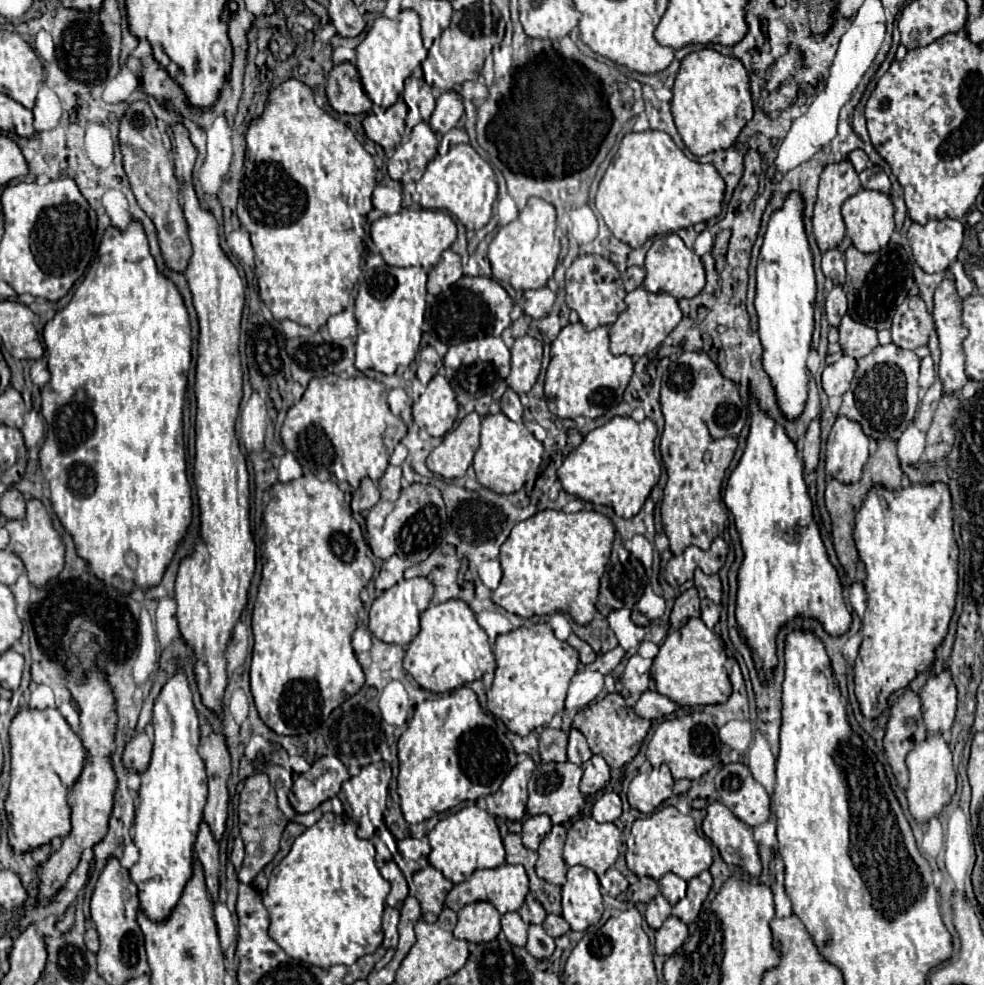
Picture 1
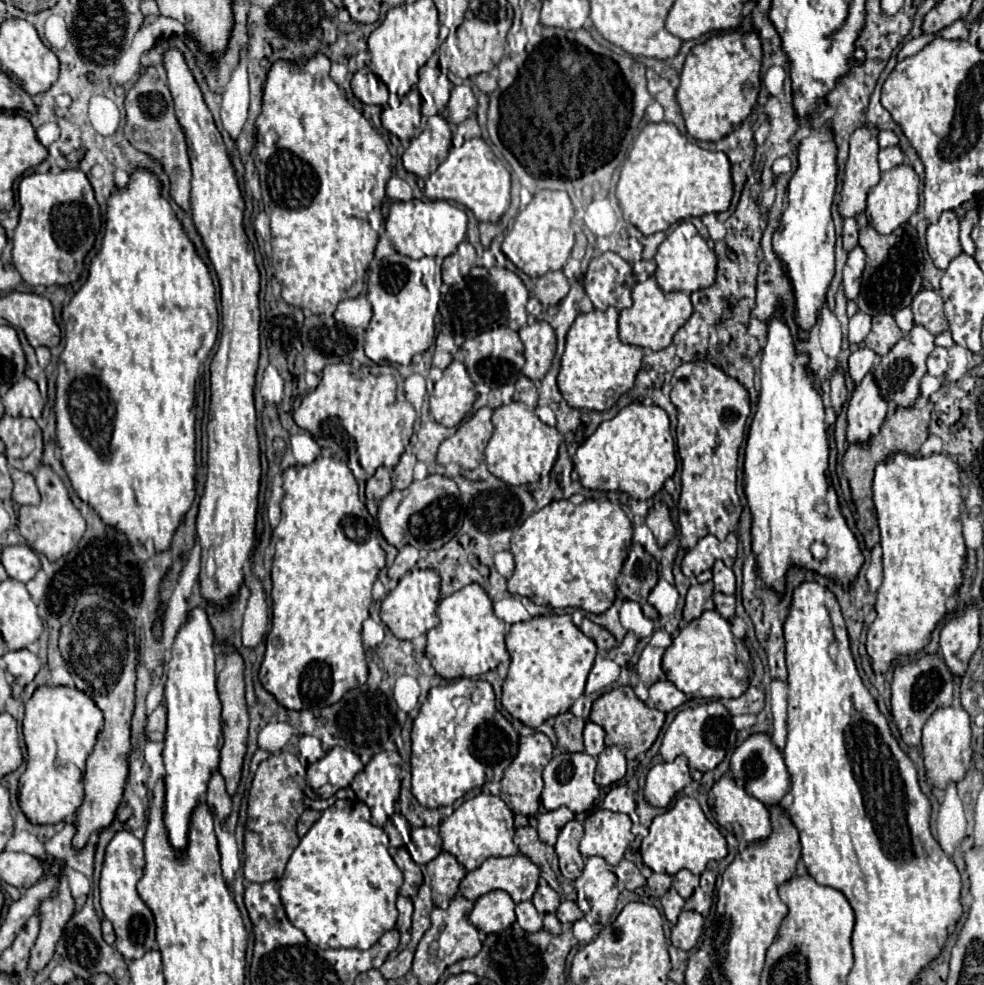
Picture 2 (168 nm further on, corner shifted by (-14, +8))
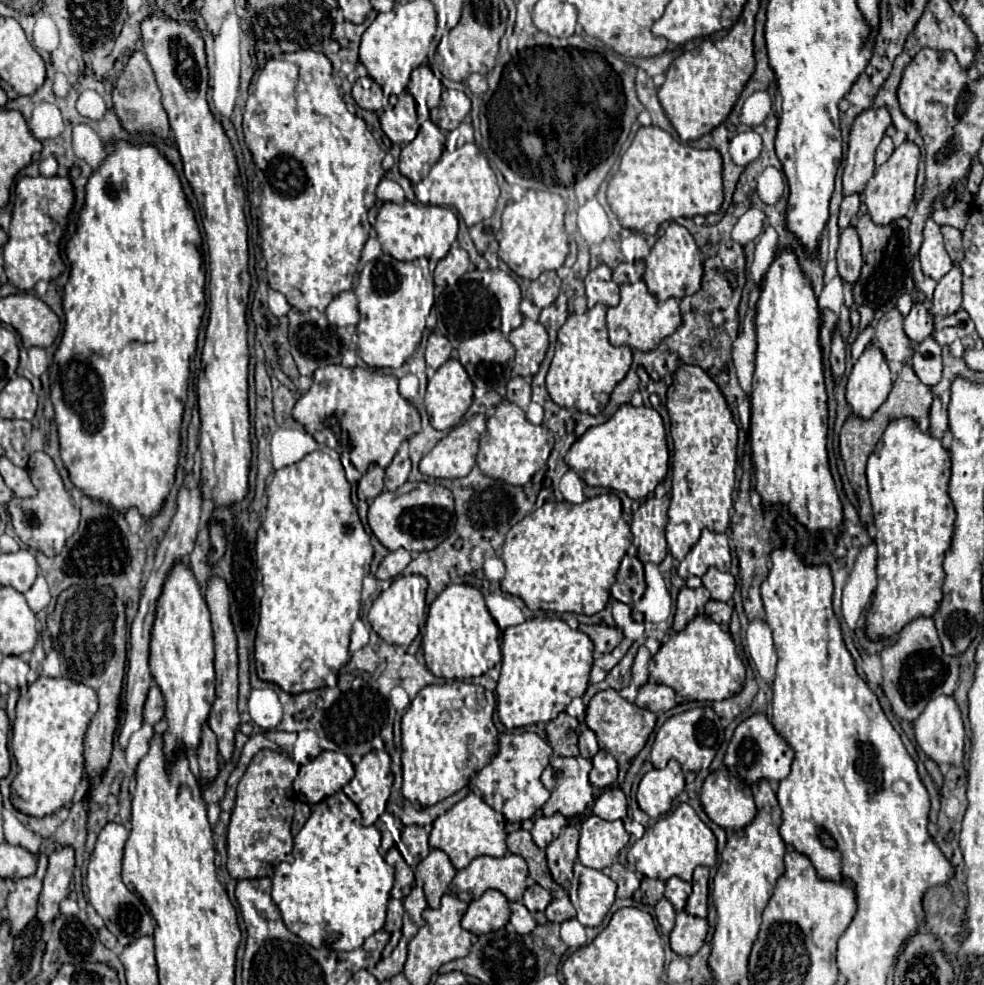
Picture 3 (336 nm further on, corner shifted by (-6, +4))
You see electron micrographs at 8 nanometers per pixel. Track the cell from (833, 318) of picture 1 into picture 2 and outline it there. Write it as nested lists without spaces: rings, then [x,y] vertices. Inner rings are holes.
[[[856,246],[854,250],[850,250],[846,266],[844,266],[844,292],[848,300],[854,300],[860,292],[860,278],[862,278],[862,270],[866,264],[866,254],[860,246]]]

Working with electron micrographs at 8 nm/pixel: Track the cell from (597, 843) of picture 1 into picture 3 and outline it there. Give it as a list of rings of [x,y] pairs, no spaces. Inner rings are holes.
[[[590,816],[581,823],[578,860],[584,866],[602,870],[618,860],[618,854],[626,844],[628,832],[620,820],[606,822],[598,816]]]

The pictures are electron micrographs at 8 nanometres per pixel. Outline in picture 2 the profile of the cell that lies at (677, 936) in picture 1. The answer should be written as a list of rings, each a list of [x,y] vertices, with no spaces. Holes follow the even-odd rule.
[[[684,910],[678,918],[678,924],[672,928],[672,946],[682,948],[682,950],[692,950],[702,934],[704,928],[704,916],[698,912],[688,912]]]

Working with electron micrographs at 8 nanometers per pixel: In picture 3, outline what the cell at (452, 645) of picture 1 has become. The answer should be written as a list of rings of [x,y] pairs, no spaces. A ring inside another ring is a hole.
[[[450,584],[430,604],[426,618],[426,632],[422,638],[422,650],[428,670],[444,680],[470,680],[488,672],[500,664],[502,630],[492,620],[484,596],[478,588],[468,584]]]

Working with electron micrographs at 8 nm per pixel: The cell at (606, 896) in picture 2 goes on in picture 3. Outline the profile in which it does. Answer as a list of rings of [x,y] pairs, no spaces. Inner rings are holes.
[[[580,862],[574,864],[574,880],[568,895],[582,926],[598,926],[614,904],[614,894],[616,884],[602,870],[588,868]]]

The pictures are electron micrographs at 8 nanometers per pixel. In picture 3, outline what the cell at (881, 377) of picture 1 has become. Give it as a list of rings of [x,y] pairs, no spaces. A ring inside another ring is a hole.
[[[916,302],[910,310],[910,314],[904,318],[904,332],[912,340],[912,344],[920,344],[920,340],[926,340],[932,336],[932,316],[928,314],[926,306]]]

